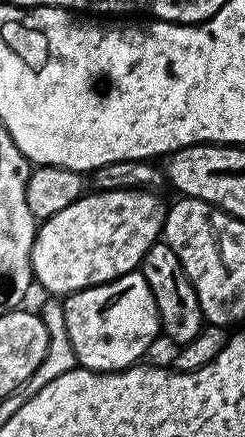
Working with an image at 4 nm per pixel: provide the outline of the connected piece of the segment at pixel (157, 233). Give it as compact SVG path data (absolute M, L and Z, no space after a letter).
M150 189L87 191L57 215L46 218L38 226L31 252L31 271L38 288L40 285L47 295L70 295L136 272L145 251L163 236L169 205L159 196Z

